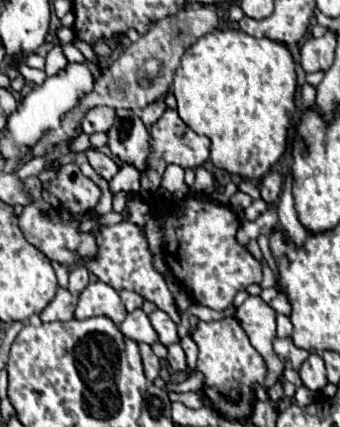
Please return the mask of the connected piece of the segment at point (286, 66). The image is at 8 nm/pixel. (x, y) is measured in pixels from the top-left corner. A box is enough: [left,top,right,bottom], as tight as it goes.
[171,30,297,180]

